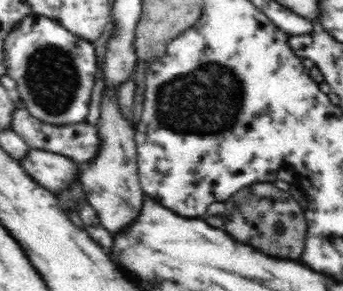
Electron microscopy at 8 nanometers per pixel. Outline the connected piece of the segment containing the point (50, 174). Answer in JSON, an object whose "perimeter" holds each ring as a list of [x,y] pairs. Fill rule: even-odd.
{"perimeter":[[[29,149],[26,157],[18,162],[34,182],[53,194],[70,189],[80,174],[78,162],[44,150]]]}

